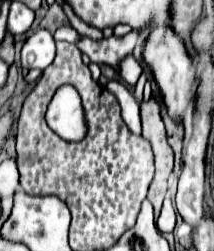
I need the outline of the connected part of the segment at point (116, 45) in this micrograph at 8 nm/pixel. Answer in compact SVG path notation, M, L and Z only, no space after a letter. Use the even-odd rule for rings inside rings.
M131 31L125 37L109 37L103 41L91 41L87 37L83 37L77 47L93 61L99 65L109 65L115 73L117 73L117 65L121 63L121 57L127 57L133 53L137 39L141 37L141 33Z

